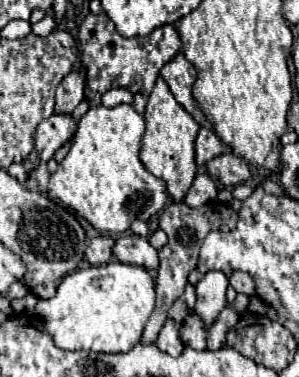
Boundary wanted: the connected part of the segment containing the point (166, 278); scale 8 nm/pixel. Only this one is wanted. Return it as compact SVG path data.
M211 201L205 203L197 209L187 207L185 203L169 203L159 219L159 227L167 233L169 241L167 245L159 251L159 259L161 259L161 267L159 267L159 275L155 281L155 291L157 291L157 305L145 325L145 331L141 335L141 343L143 345L151 345L157 341L157 335L167 319L167 311L173 305L173 301L177 297L183 295L185 285L187 285L187 277L189 273L197 267L197 259L199 259L199 245L203 243L203 239L207 237L207 233L213 230L220 230L223 232L232 231L236 227L238 214L233 211L229 205L221 203L221 201Z

